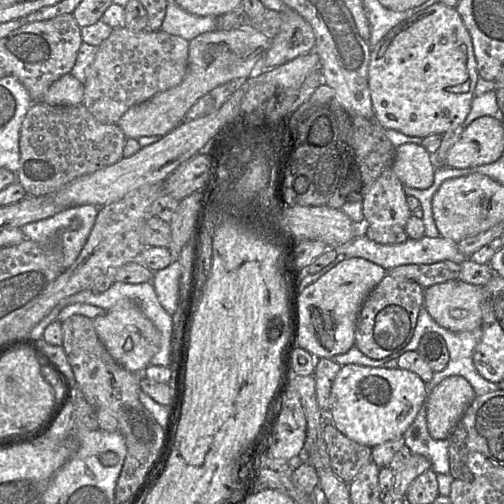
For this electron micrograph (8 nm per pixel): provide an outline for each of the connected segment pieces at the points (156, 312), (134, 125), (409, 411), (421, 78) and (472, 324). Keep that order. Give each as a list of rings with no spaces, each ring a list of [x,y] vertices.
[[[114,282],[106,291],[102,293],[94,293],[90,289],[77,292],[73,295],[63,298],[59,303],[34,327],[31,336],[36,340],[43,338],[45,328],[53,321],[58,319],[60,311],[71,304],[83,303],[90,304],[105,309],[106,311],[114,308],[117,304],[125,302],[133,302],[141,311],[148,317],[153,324],[157,327],[161,334],[161,341],[158,352],[152,357],[150,365],[166,366],[171,364],[171,347],[172,347],[172,332],[173,332],[173,319],[172,315],[166,312],[162,307],[155,292],[152,282],[144,283],[124,283]]]
[[[247,25],[196,36],[189,43],[187,70],[181,83],[131,106],[116,124],[127,138],[164,136],[183,122],[187,111],[210,90],[236,78],[248,78],[261,70],[262,58],[271,42],[272,38]]]
[[[347,364],[341,367],[332,383],[330,422],[347,438],[371,448],[397,440],[404,436],[425,401],[425,385],[410,370]]]
[[[437,2],[394,26],[374,47],[368,70],[368,85],[374,119],[384,129],[425,138],[461,126],[471,110],[479,78],[471,35],[456,8]]]
[[[460,280],[424,289],[423,307],[441,327],[452,332],[473,331],[482,324],[484,287]]]

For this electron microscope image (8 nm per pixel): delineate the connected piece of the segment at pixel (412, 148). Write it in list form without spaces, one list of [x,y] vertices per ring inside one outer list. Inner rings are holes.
[[[405,143],[395,148],[392,171],[404,186],[425,190],[433,184],[435,163],[421,144]]]

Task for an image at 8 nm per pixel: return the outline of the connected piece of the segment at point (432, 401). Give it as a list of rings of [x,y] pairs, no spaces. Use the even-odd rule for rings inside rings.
[[[449,376],[436,385],[427,405],[427,426],[431,437],[448,439],[475,397],[473,387],[462,376]]]

